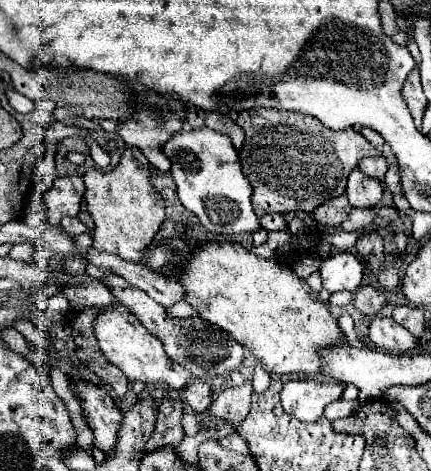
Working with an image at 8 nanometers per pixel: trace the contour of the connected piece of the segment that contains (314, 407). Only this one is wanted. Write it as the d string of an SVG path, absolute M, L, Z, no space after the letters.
M287 381L281 391L281 405L299 421L313 423L323 415L325 405L341 397L343 389L345 385L335 381Z

